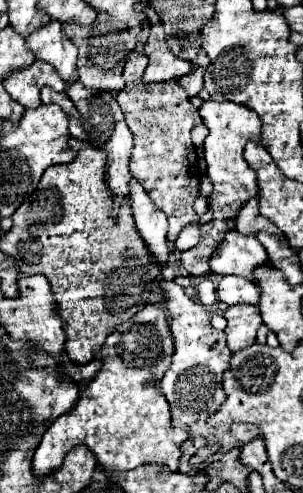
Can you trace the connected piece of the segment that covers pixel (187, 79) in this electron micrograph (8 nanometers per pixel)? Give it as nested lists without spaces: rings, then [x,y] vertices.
[[[194,68],[192,74],[180,78],[180,84],[188,92],[190,98],[194,98],[202,90],[202,72],[204,72],[204,68]]]

